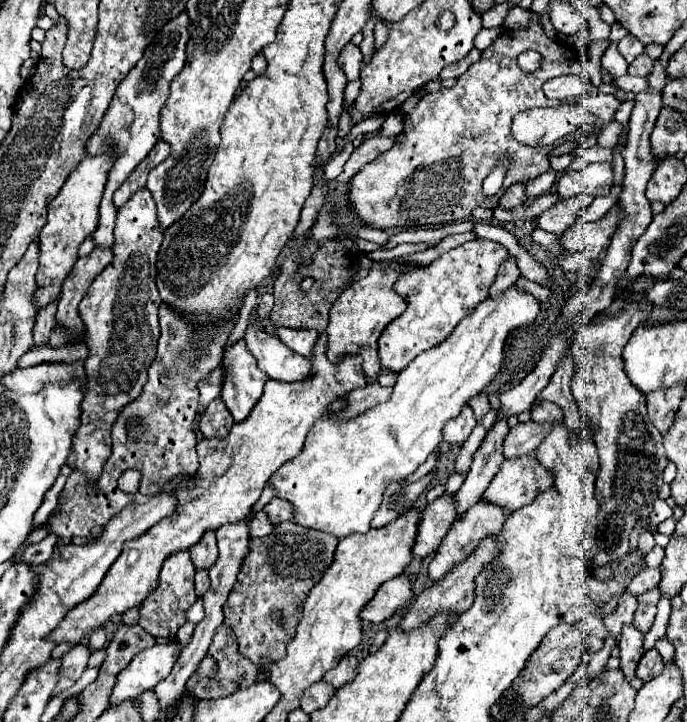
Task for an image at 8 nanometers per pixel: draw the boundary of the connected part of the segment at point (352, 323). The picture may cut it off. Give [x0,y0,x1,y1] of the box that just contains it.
[326,260,418,378]

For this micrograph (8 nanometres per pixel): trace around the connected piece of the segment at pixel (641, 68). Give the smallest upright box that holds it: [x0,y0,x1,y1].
[628,54,654,76]

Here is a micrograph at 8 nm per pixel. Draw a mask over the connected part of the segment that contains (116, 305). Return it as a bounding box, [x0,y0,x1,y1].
[68,190,164,482]

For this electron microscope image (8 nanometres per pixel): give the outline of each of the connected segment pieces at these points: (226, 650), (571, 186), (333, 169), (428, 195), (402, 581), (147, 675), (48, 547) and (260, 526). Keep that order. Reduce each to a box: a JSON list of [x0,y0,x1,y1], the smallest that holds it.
[[186,624,258,698],[558,162,614,198],[324,142,354,182],[348,10,580,230],[362,574,412,624],[110,638,180,702],[20,534,58,565],[250,510,276,538]]

